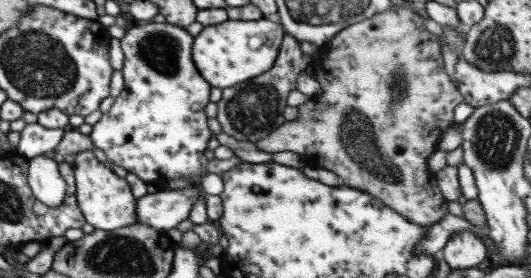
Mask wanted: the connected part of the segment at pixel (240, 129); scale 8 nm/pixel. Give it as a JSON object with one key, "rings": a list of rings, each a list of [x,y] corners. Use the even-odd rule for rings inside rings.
{"rings":[[[285,33],[278,57],[267,72],[234,87],[222,89],[222,97],[217,102],[217,119],[222,126],[222,132],[237,141],[254,143],[281,127],[285,123],[286,99],[290,91],[296,89],[296,79],[300,77],[300,73],[305,71],[309,64],[313,64],[312,60],[312,56],[301,51],[300,43],[290,37],[290,33]]]}

